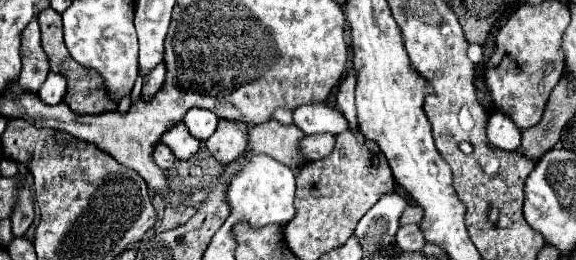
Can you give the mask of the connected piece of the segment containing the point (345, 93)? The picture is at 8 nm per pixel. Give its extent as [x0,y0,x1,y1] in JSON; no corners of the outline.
[336,69,358,129]

